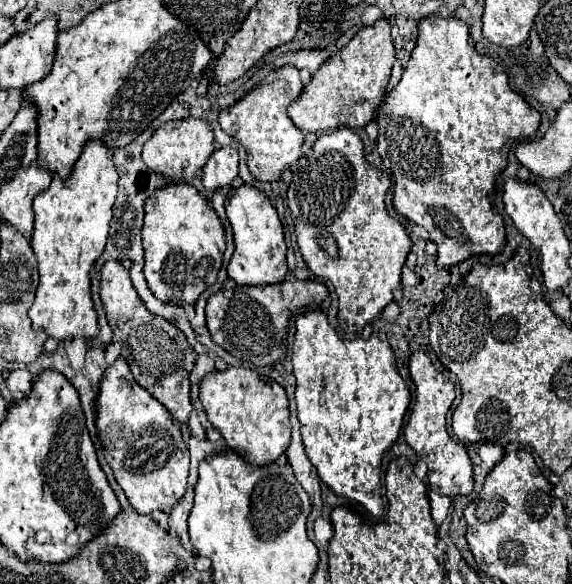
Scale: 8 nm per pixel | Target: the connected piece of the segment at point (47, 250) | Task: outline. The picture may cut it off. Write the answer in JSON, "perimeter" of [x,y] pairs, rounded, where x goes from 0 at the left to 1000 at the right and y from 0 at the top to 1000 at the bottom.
{"perimeter":[[[156,241],[121,307],[107,310],[93,303],[86,324],[61,341],[61,396],[54,402],[54,423],[68,450],[68,491],[51,529],[58,567],[75,567],[100,584],[131,577],[159,584],[170,577],[173,557],[159,515],[156,467],[184,426],[194,354],[205,337],[205,307],[191,255],[180,245]]]}

